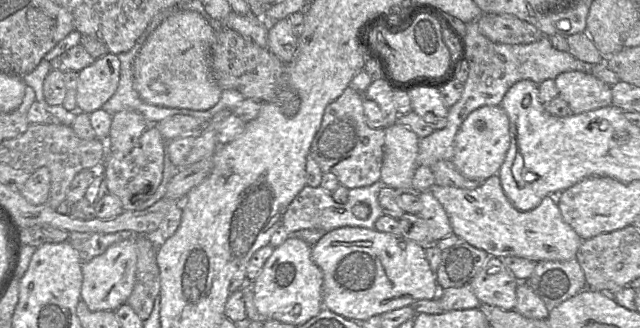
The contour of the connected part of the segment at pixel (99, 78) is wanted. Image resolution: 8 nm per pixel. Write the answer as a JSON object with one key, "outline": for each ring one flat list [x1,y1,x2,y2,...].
{"outline":[[108,52,78,73,76,91,78,111,90,114,102,109,117,90,120,64,118,56]]}

